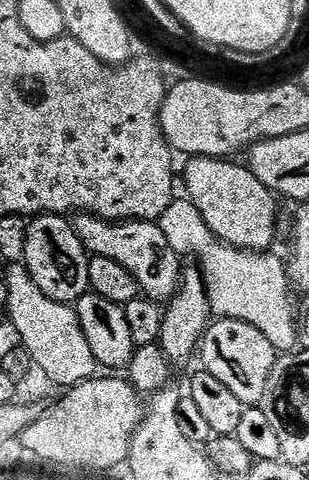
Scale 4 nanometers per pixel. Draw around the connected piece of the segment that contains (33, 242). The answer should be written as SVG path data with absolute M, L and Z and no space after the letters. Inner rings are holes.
M38 215L27 227L24 264L32 283L56 303L73 306L85 293L91 292L88 279L90 257L80 243L73 224L62 215Z

